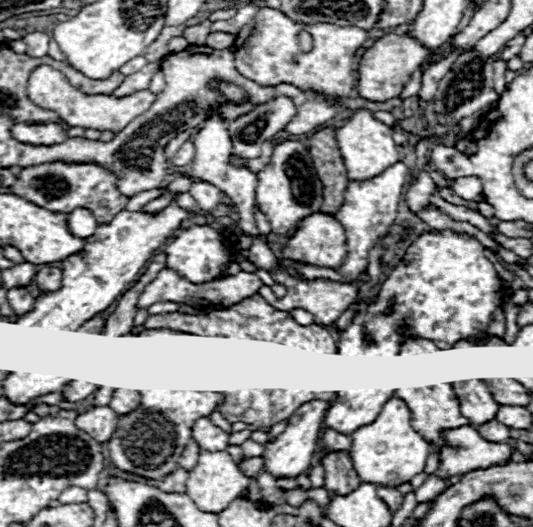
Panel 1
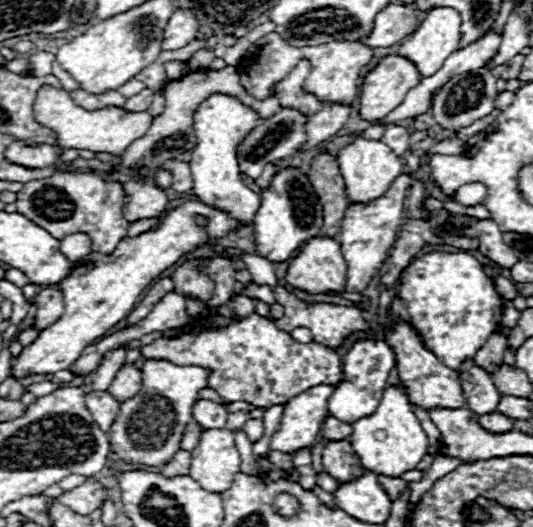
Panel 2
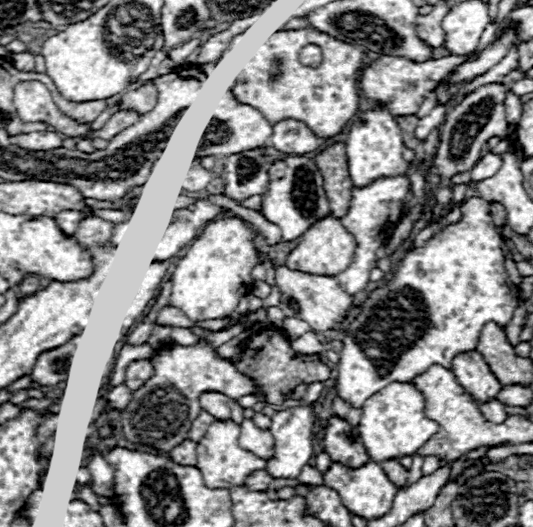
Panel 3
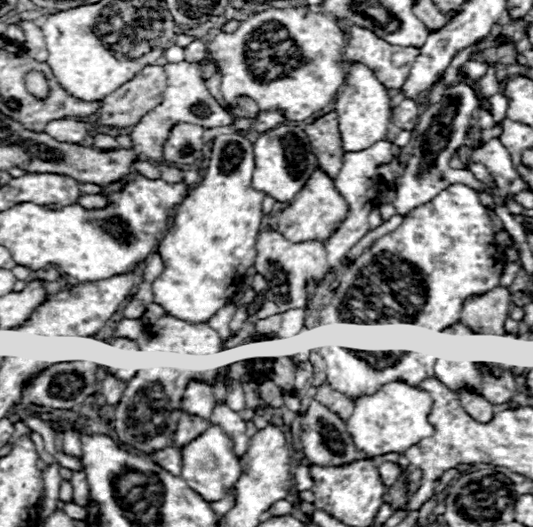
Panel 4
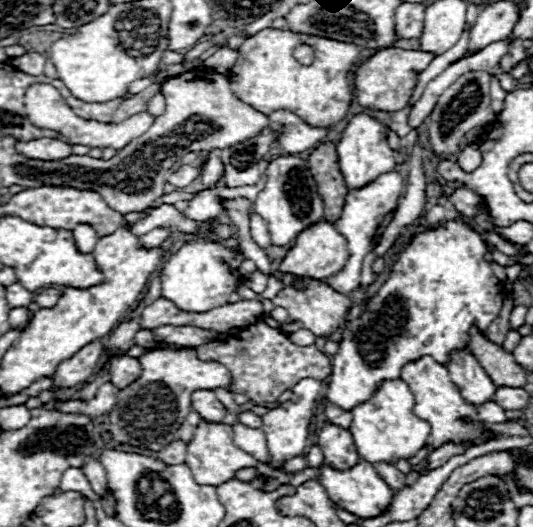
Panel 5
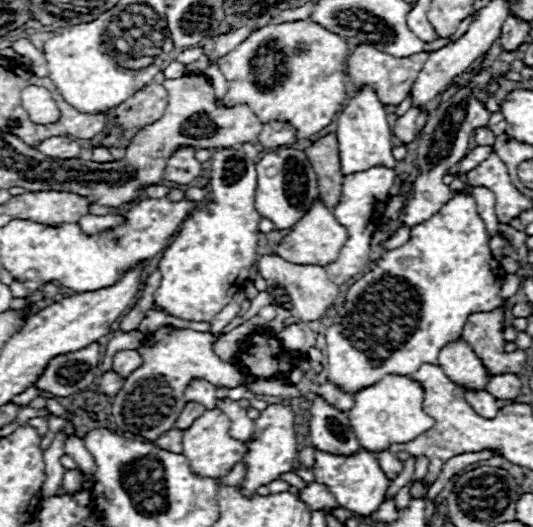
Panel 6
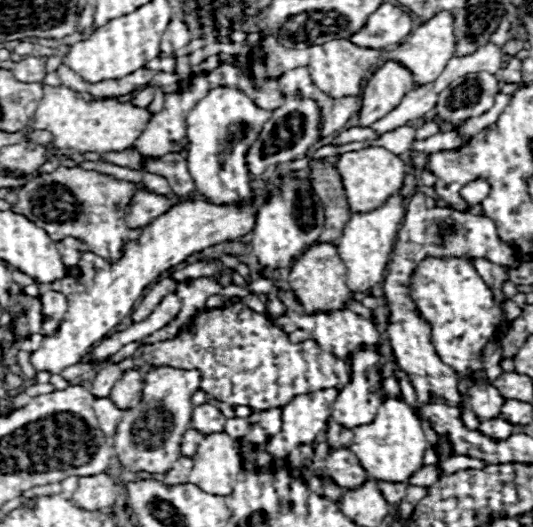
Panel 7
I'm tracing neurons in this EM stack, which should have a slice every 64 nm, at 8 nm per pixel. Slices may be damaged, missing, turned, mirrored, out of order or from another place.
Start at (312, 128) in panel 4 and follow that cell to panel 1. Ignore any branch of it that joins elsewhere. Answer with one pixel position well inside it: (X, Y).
(330, 166)

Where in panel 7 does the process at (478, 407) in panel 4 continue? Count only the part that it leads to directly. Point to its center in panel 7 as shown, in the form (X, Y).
(498, 428)

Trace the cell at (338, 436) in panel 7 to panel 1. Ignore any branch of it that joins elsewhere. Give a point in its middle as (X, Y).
(338, 442)

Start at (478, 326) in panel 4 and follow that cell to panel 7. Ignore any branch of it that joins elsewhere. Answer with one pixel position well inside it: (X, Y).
(512, 386)

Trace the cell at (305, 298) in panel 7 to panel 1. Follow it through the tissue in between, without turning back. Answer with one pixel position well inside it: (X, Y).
(320, 240)

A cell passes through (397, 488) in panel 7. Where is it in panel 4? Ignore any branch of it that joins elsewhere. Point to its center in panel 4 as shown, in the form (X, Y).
(390, 473)

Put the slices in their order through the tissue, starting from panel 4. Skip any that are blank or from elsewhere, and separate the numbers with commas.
4, 6, 3, 5, 1, 2, 7

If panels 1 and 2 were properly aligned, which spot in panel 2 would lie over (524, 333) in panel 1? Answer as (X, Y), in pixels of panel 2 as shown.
(524, 347)

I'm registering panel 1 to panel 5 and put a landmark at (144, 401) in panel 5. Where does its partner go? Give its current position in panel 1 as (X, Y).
(144, 424)

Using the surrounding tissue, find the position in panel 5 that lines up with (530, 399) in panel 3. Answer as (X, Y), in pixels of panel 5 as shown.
(523, 396)

